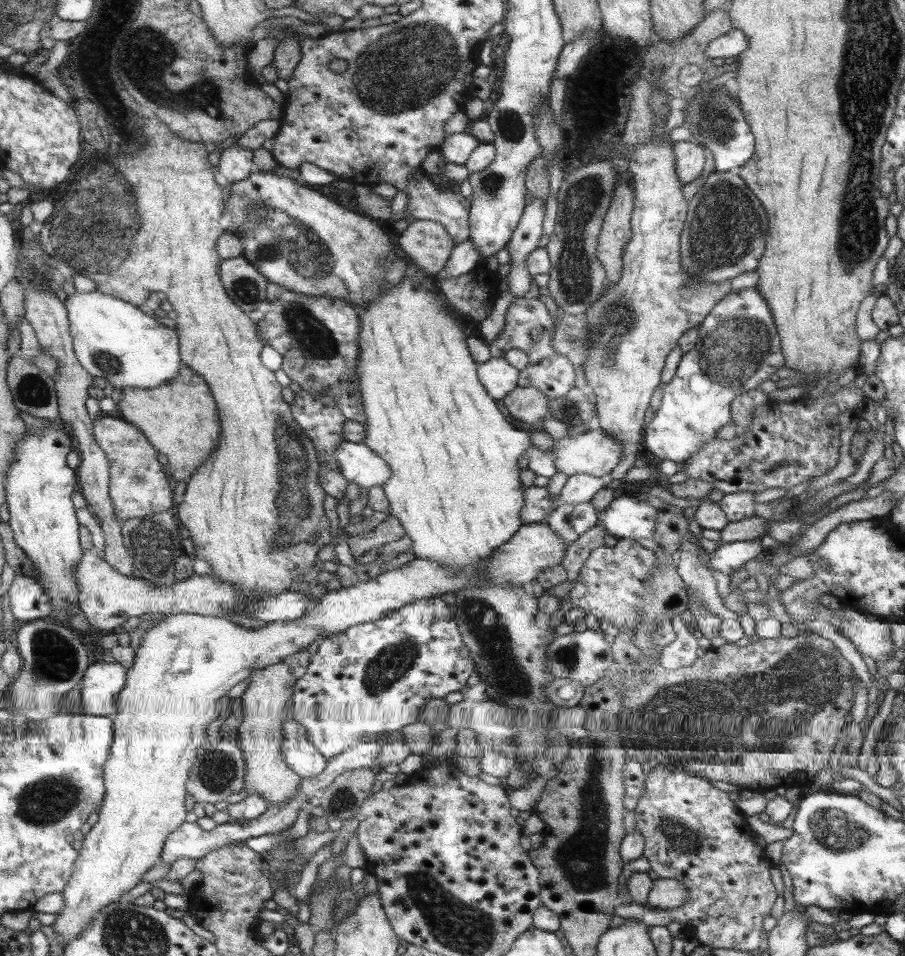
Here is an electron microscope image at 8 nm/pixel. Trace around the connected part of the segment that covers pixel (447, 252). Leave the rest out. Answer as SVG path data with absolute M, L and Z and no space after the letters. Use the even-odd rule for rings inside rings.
M410 220L405 230L396 234L396 237L396 245L399 246L400 251L412 262L413 266L428 276L435 276L443 270L454 248L454 242L443 225L435 221Z

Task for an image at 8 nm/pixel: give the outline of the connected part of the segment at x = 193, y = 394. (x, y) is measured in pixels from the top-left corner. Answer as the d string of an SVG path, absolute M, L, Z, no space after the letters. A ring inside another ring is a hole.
M188 366L171 383L155 389L125 389L118 403L120 417L137 425L155 448L168 459L167 471L174 482L191 480L191 472L208 460L216 448L222 430L218 407L210 388Z

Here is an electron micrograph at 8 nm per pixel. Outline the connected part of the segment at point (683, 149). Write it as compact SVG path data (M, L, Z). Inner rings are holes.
M690 140L675 141L672 143L672 151L676 158L676 174L683 184L700 176L705 152L698 144Z

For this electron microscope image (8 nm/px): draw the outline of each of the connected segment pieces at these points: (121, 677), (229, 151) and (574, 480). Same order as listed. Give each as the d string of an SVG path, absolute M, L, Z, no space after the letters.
M94 662L80 683L81 713L115 716L120 710L119 695L128 681L128 669L119 662Z
M233 144L219 155L219 176L225 183L244 181L255 169L251 157L251 150Z
M586 474L568 476L557 497L557 503L566 505L587 502L605 485L606 482L602 477Z

